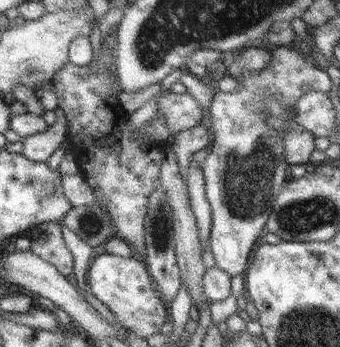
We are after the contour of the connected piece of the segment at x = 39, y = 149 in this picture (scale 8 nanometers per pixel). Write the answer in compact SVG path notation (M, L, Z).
M59 106L53 112L56 118L48 130L32 134L22 140L23 149L21 153L32 162L45 163L54 150L66 140L68 133L66 117Z

